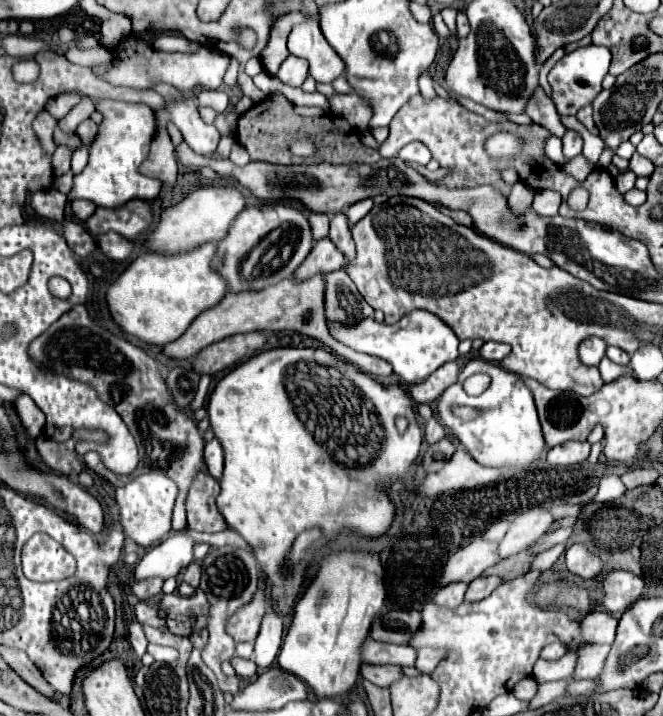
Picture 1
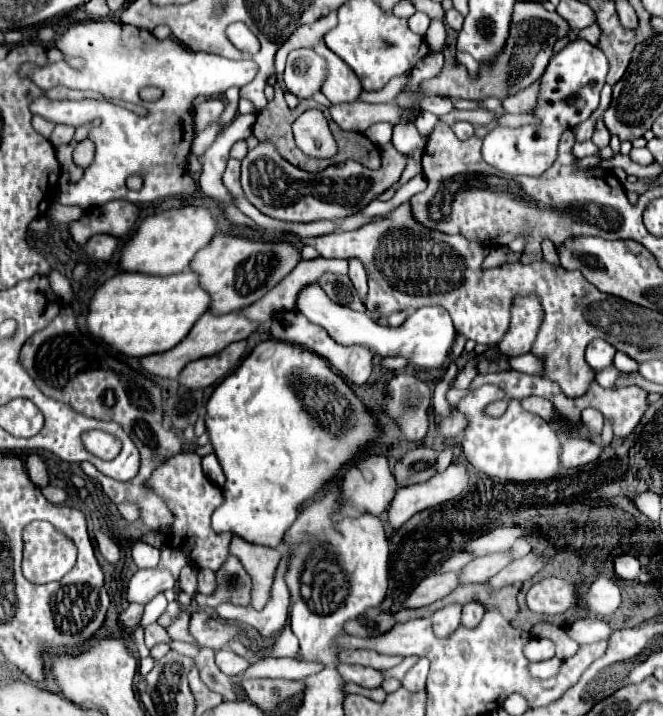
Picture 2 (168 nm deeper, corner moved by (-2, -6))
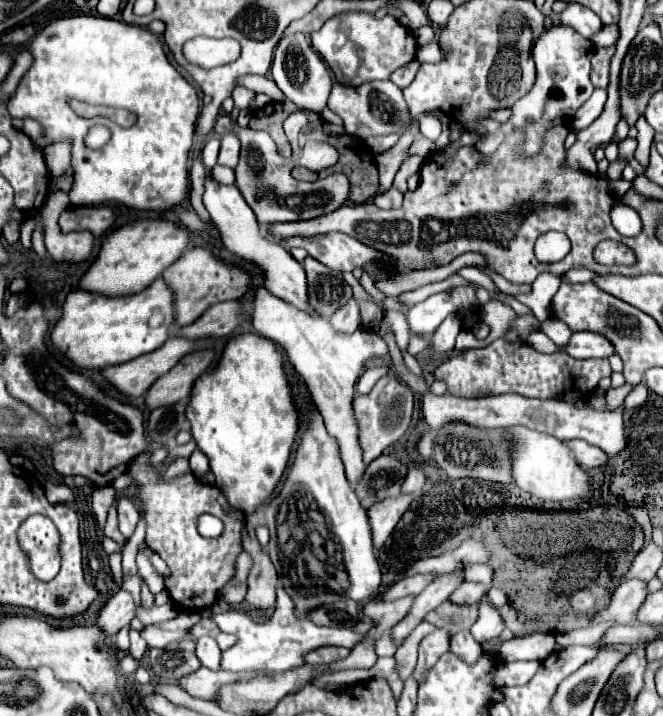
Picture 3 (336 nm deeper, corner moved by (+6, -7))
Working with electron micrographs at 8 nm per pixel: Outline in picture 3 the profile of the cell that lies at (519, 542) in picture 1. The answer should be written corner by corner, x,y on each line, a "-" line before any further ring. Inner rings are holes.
459,569
455,573
449,573
449,575
441,575
437,577
433,583
427,585
427,589
423,589
417,597
415,597
415,603
409,611
409,615
399,621
395,627
393,627
393,639
397,643
401,643
419,623
421,619
433,611
435,607
439,607
443,601
449,599
449,595
461,585
465,583
465,569

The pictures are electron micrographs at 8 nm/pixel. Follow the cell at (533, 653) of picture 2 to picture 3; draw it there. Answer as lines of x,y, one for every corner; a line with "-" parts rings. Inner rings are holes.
529,635
529,637
515,637
501,643
501,659
503,661
543,661
553,653
553,637
551,635

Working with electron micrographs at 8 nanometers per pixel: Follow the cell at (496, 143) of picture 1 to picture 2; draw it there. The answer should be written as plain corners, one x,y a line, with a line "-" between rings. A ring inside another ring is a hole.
571,40
565,48
551,56
545,74
541,76
541,88
537,96
535,118
539,124
527,124
521,128
495,126
483,138
483,160
507,174
527,174
539,176
543,174
557,158
559,138
565,130
577,126
587,120
599,102
599,92
605,86
605,74
609,70
609,62
605,54
589,44
587,40

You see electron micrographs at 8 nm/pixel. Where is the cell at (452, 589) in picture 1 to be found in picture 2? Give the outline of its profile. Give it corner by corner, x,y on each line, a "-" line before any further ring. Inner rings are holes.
451,604
451,606
445,606
445,608
437,610
431,616
433,634
437,638
449,638
457,630
459,620
461,620
461,606
457,606
457,604

